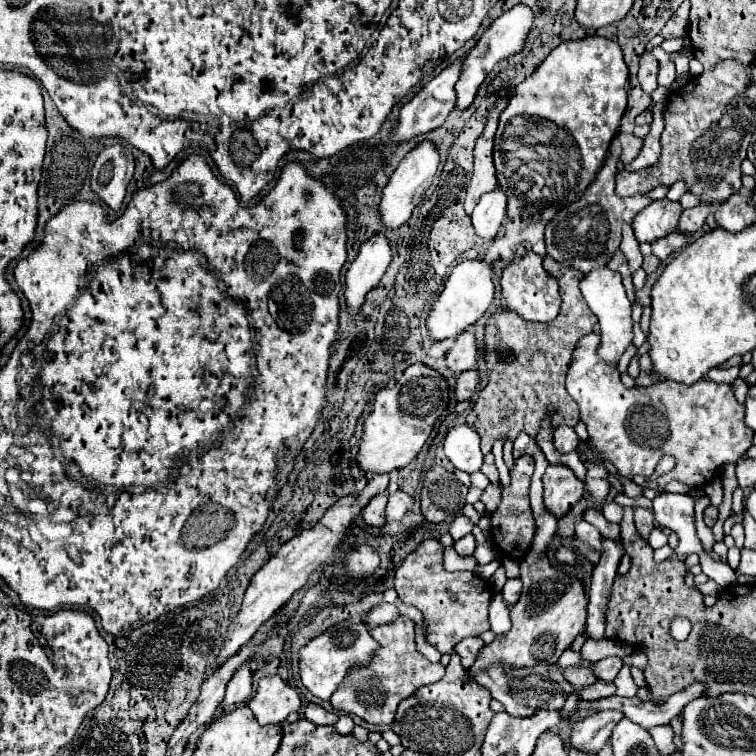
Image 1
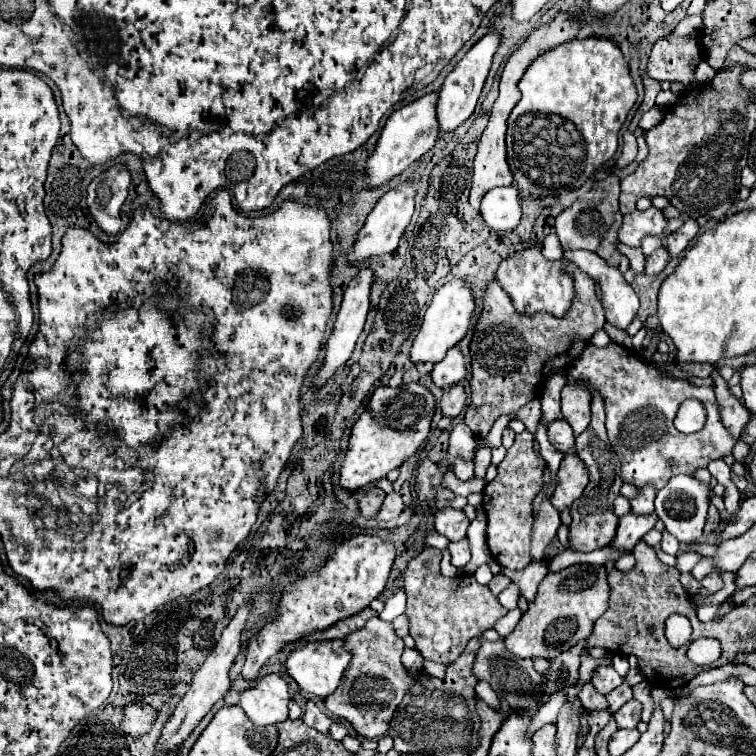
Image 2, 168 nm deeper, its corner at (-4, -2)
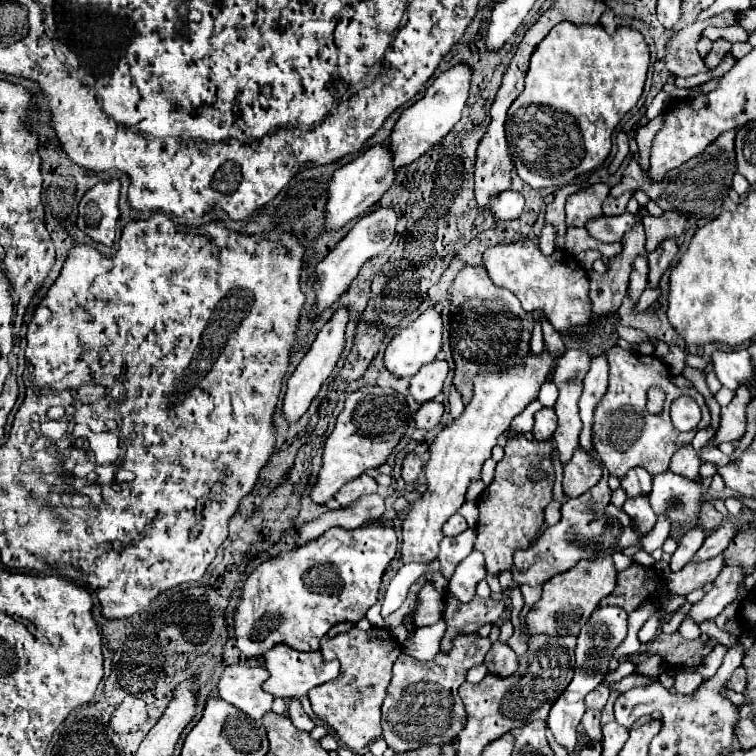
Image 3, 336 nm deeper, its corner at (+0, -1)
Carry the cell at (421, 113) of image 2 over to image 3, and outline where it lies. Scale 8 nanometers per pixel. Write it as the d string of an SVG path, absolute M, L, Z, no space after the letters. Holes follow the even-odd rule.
M376 145L368 149L364 155L358 159L342 165L340 169L334 171L328 187L328 199L326 199L326 223L324 227L328 231L338 231L342 229L350 219L362 217L368 213L368 209L380 201L380 197L388 191L392 181L396 179L396 169L392 167L392 157L386 145Z

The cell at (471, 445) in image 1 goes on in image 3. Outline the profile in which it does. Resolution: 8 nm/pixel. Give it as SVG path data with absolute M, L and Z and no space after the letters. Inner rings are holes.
M452 385L450 387L450 395L448 395L448 407L450 407L450 415L456 419L460 413L462 413L462 409L464 409L464 403L462 403L462 397L460 397L460 393L458 393L458 389Z

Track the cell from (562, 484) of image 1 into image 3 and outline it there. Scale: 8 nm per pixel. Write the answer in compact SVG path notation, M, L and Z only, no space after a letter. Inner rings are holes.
M578 447L564 469L564 495L578 497L586 493L590 487L594 487L600 479L602 479L600 461L594 459L582 447Z

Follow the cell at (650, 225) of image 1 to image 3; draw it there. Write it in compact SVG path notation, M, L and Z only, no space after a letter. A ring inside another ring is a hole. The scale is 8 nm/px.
M622 213L616 217L602 215L602 217L586 223L586 231L590 233L590 237L594 237L598 241L616 243L636 223L636 219L638 219L638 215L630 215L630 213Z

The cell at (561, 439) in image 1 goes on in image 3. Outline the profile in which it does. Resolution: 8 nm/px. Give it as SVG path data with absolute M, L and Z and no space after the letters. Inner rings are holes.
M540 409L536 415L534 415L534 427L532 427L532 435L536 441L544 441L544 439L550 439L556 431L558 423L556 423L556 413L554 409Z

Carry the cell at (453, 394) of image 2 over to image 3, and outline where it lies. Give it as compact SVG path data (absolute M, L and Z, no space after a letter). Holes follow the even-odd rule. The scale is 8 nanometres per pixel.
M428 401L424 403L418 413L414 415L414 423L416 423L416 429L434 429L438 423L440 423L440 417L444 413L444 405L442 403L436 403L436 401Z

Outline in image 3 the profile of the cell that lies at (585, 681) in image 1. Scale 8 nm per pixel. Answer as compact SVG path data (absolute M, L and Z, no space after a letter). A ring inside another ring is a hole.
M588 709L588 711L584 713L582 725L584 725L584 729L586 729L586 735L588 735L592 741L602 741L602 731L600 731L600 711Z

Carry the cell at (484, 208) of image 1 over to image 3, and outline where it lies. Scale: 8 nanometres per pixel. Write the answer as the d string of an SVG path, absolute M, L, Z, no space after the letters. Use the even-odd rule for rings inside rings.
M504 191L498 197L494 197L494 203L490 205L490 211L498 219L518 219L524 209L524 197L518 191Z

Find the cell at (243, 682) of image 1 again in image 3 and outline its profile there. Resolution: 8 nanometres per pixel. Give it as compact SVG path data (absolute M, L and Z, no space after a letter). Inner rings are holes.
M378 521L364 523L356 529L332 527L314 541L308 541L292 551L282 551L260 563L244 581L240 601L234 609L236 645L248 657L260 657L274 645L284 643L298 651L318 651L320 639L338 623L358 623L376 603L382 575L396 555L398 539L392 527Z

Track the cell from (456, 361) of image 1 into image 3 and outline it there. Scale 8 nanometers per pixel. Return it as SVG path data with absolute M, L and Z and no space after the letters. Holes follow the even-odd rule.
M436 359L426 367L422 367L422 371L418 371L418 375L410 379L412 399L420 405L434 399L442 391L446 375L448 375L448 363L444 359Z

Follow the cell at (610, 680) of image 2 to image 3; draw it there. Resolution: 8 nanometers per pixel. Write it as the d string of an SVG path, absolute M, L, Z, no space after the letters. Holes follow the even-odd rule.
M602 683L592 691L592 693L588 693L586 695L586 709L598 709L598 711L602 711L602 707L606 705L606 701L608 701L608 687L604 687Z

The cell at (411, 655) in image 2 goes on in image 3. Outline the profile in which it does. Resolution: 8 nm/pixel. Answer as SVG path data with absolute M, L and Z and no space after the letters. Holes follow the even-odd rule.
M468 633L454 637L452 649L448 653L438 653L432 661L424 663L406 653L396 659L392 681L382 703L382 737L390 749L406 753L424 743L444 745L456 739L466 725L466 711L458 687L464 683L466 671L484 661L490 645L490 639L484 639L478 633Z

